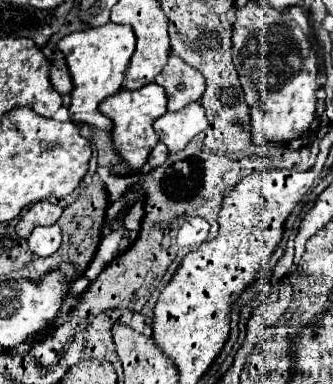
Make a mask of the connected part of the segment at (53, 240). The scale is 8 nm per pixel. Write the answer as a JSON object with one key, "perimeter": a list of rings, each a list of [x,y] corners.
{"perimeter":[[[55,223],[51,227],[37,227],[31,233],[31,237],[27,239],[27,245],[37,257],[53,255],[61,247],[61,229],[59,229],[59,225]]]}

